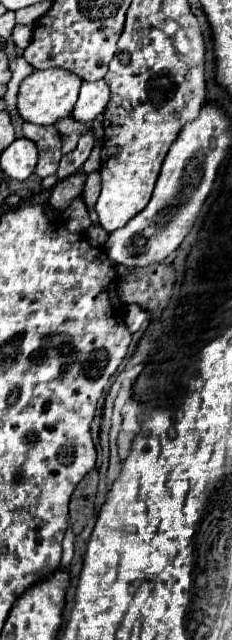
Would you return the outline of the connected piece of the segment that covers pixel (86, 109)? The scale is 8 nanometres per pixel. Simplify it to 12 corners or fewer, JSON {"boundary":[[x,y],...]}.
{"boundary":[[105,79],[83,81],[71,115],[93,121],[111,91]]}

